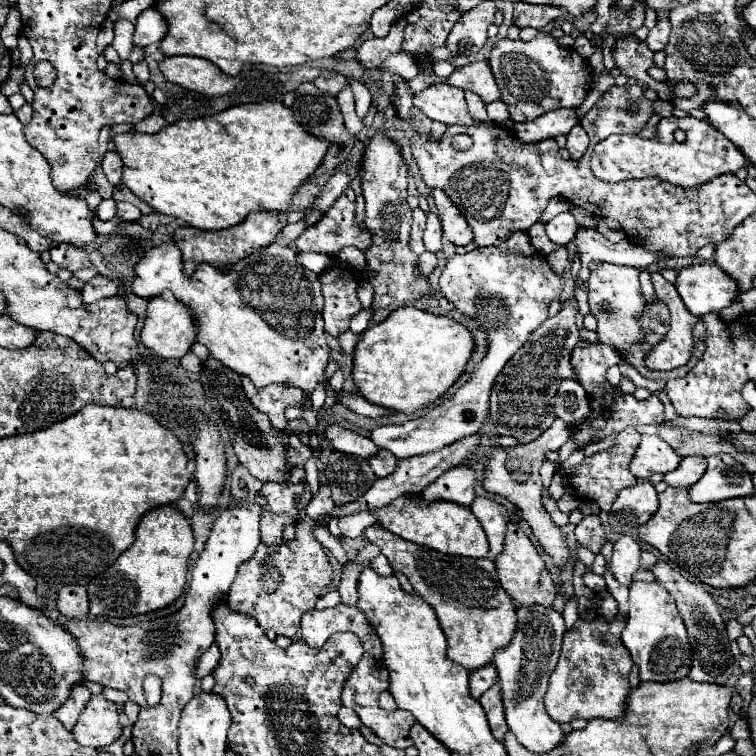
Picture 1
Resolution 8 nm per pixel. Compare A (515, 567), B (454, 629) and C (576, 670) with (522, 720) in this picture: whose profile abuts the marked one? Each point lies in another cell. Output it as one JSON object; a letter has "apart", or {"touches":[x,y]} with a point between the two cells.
{"A":{"touches":[534,604]},"B":{"touches":[512,635]},"C":{"touches":[548,681]}}

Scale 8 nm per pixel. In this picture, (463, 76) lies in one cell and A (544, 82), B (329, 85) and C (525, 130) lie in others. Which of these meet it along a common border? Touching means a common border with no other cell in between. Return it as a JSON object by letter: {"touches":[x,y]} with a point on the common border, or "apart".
{"A":{"touches":[494,79]},"B":"apart","C":"apart"}

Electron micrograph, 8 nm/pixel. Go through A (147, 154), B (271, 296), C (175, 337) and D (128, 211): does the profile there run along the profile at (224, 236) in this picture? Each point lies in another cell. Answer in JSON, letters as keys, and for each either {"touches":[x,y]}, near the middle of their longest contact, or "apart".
{"A":{"touches":[230,226]},"B":{"touches":[209,262]},"C":"apart","D":"apart"}

